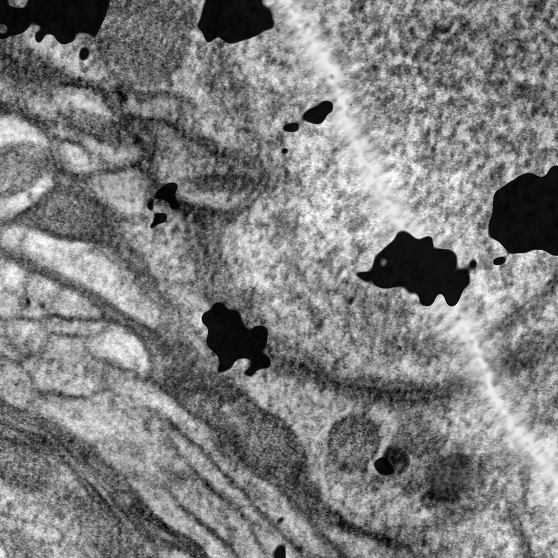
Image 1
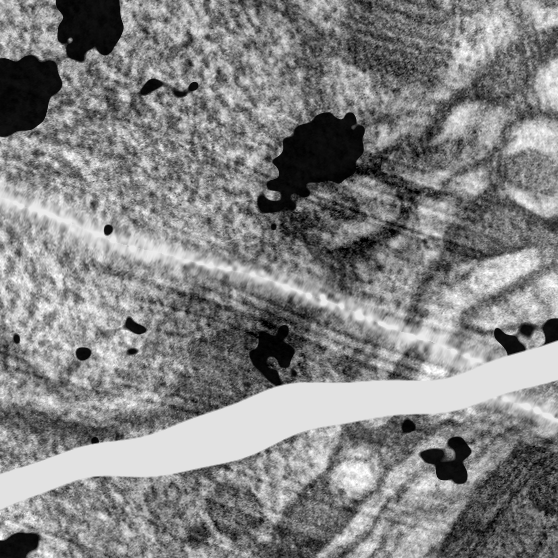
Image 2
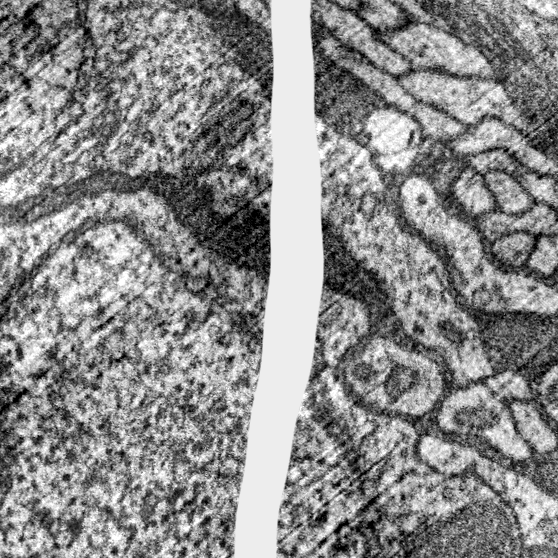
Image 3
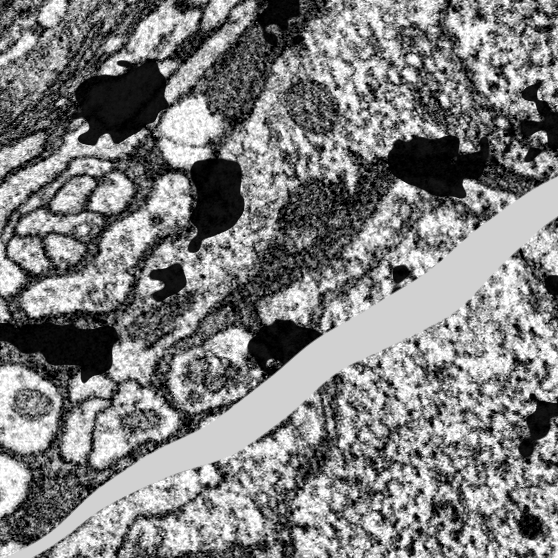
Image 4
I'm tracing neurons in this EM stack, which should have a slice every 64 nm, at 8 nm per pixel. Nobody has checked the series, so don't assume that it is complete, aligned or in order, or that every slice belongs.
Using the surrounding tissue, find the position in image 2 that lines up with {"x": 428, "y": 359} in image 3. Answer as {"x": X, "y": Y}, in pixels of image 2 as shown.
{"x": 378, "y": 226}

